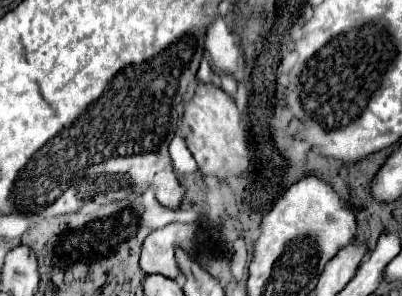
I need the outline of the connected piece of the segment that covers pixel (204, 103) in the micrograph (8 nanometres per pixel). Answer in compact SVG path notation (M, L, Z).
M200 81L192 99L184 103L182 131L184 141L204 177L224 179L226 175L246 175L252 169L252 155L246 143L246 129L240 127L240 113L236 109L236 103L224 89Z

